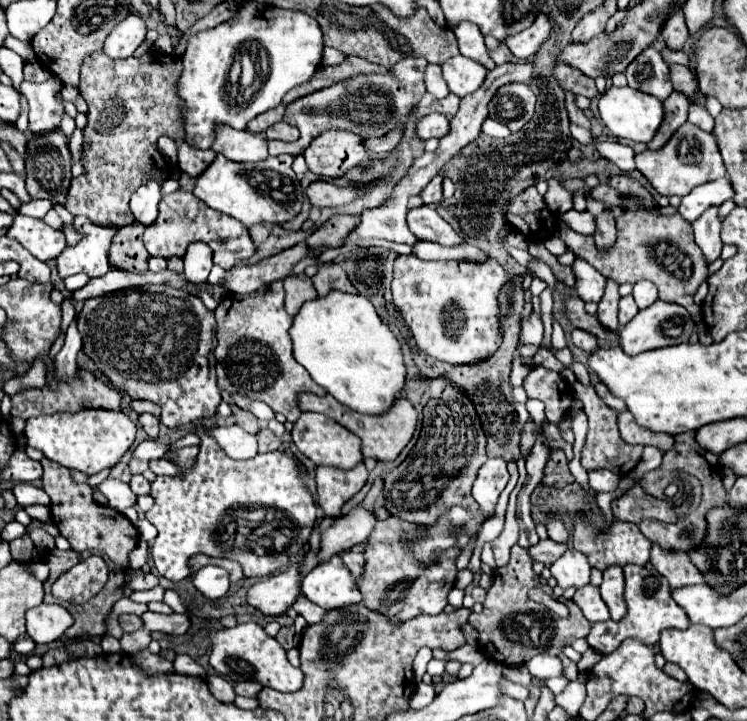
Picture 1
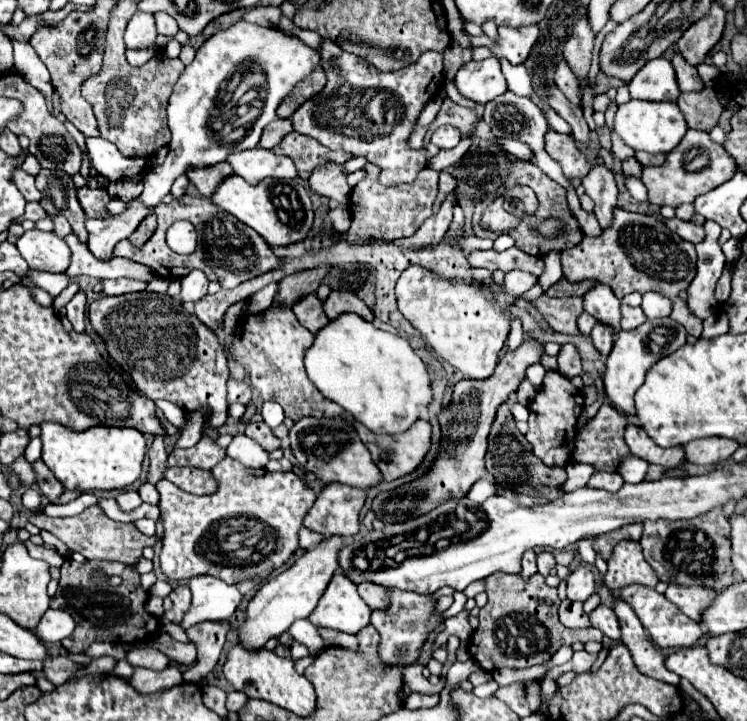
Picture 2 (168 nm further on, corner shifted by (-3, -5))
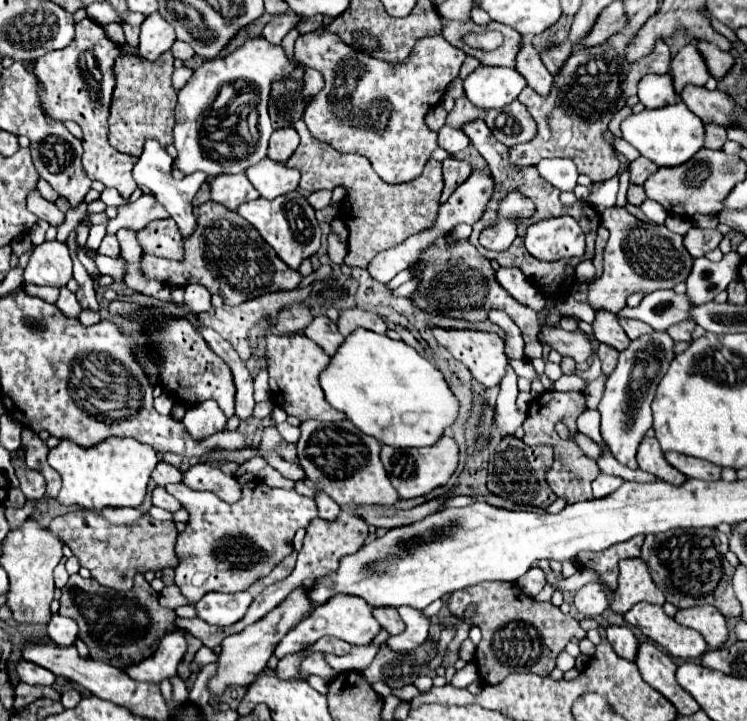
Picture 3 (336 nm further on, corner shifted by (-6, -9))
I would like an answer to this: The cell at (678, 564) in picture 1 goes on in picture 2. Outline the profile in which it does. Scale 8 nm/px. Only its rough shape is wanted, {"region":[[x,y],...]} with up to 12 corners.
{"region":[[668,584],[666,598],[700,622],[716,592]]}

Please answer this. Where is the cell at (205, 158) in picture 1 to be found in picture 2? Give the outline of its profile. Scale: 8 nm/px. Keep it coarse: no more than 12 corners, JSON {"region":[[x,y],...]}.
{"region":[[228,162],[186,170],[188,180],[210,196],[230,174]]}

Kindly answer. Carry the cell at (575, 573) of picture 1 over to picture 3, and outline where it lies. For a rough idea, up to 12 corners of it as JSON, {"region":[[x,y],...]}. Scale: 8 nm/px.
{"region":[[585,584],[575,594],[575,608],[597,618],[609,608],[605,588]]}

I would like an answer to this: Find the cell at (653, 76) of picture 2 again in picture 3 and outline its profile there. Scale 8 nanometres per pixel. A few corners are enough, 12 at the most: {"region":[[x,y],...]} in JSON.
{"region":[[649,74],[639,82],[647,110],[675,104],[669,74]]}

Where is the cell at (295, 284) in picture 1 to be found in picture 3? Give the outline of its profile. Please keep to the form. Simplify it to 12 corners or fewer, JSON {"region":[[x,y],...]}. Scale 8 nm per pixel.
{"region":[[317,316],[305,336],[329,356],[343,344],[337,324]]}

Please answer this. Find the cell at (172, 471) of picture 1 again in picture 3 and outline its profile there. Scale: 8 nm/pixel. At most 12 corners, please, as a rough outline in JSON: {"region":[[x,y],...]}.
{"region":[[213,464],[191,466],[183,482],[233,504],[239,482]]}

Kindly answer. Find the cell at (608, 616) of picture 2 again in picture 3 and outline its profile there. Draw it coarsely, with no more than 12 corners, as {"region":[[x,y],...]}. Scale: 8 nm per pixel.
{"region":[[609,626],[607,642],[635,662],[639,640],[627,626]]}

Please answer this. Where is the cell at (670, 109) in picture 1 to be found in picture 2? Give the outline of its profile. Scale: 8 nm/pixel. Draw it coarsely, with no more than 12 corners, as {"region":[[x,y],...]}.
{"region":[[636,152],[636,160],[642,166],[660,166],[666,154]]}

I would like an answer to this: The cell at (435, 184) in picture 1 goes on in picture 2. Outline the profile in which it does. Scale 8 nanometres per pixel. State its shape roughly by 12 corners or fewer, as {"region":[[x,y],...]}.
{"region":[[440,172],[440,190],[434,202],[434,212],[440,208],[444,196],[456,188],[456,178]]}

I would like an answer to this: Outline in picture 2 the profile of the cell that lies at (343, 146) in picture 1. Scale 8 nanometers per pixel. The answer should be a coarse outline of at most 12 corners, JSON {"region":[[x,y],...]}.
{"region":[[344,164],[316,166],[308,182],[316,194],[348,206],[352,188]]}

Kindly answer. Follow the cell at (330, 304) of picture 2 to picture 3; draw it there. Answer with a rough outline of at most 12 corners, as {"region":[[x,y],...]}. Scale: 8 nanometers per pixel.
{"region":[[343,310],[337,326],[343,336],[355,328],[385,334],[381,316],[361,310]]}

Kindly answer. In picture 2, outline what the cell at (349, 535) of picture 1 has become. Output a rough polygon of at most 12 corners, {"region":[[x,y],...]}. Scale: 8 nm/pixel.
{"region":[[324,538],[248,602],[240,644],[258,650],[308,618],[340,568]]}

